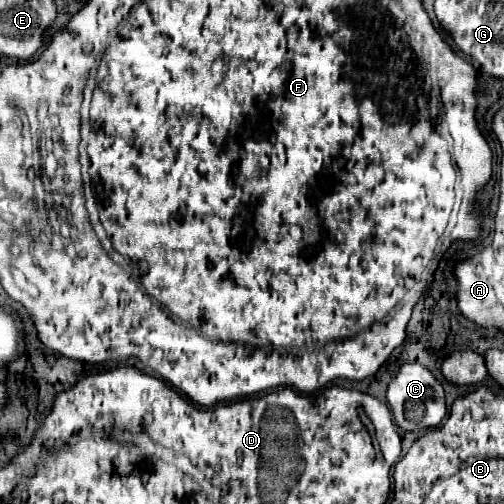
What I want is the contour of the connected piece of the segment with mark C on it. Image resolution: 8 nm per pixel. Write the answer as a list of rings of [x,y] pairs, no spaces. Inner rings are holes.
[[[407,363],[403,365],[397,375],[393,377],[393,381],[387,387],[387,405],[393,411],[393,417],[397,421],[397,425],[405,431],[421,431],[421,429],[435,429],[445,413],[445,393],[443,393],[443,385],[433,377],[433,373],[429,369],[425,369],[419,363]]]

